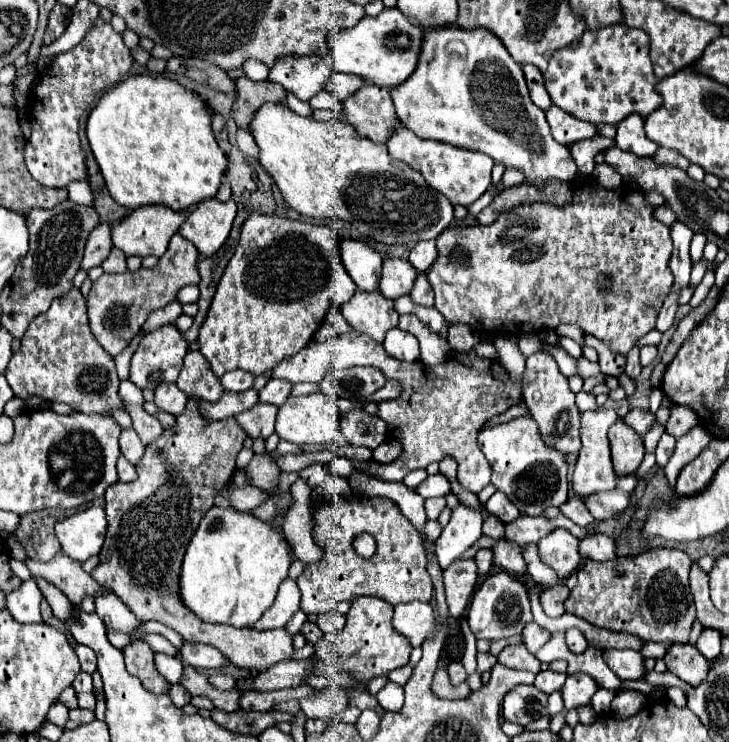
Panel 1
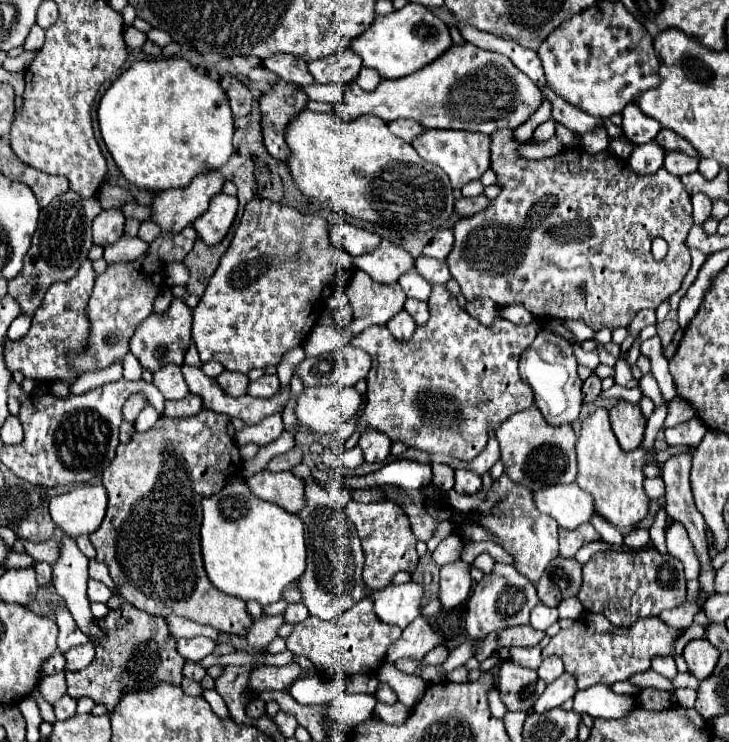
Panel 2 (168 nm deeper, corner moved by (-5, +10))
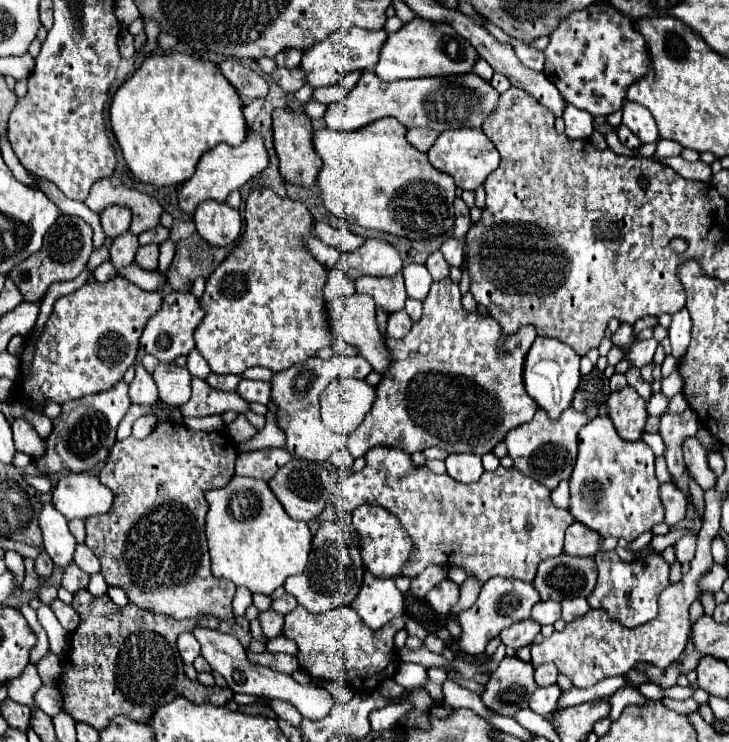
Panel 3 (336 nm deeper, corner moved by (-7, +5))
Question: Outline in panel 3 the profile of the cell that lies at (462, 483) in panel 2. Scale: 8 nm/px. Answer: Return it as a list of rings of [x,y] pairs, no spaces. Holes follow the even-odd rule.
[[[449,454],[445,458],[445,466],[447,474],[461,484],[473,484],[483,474],[481,456],[475,454]]]

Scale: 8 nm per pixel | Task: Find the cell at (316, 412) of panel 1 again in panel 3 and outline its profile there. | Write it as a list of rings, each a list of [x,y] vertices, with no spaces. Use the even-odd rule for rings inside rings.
[[[333,380],[321,394],[321,420],[337,432],[349,436],[373,404],[373,386],[365,380]]]

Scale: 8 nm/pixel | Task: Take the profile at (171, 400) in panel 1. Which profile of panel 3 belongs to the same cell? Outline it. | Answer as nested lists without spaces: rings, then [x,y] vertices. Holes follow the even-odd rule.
[[[159,364],[153,372],[159,398],[169,406],[183,406],[191,396],[191,374],[177,364]]]

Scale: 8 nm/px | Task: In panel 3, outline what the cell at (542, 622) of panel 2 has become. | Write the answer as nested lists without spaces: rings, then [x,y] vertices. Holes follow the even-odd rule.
[[[537,602],[537,604],[533,606],[531,618],[533,618],[535,622],[539,622],[541,626],[545,626],[545,624],[555,624],[555,620],[561,618],[561,606],[559,606],[559,602]]]

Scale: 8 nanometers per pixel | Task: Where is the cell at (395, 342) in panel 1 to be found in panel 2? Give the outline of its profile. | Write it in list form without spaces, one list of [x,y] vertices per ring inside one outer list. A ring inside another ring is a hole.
[[[401,311],[399,315],[393,315],[389,321],[387,321],[387,329],[397,337],[397,339],[409,339],[415,331],[415,321],[413,317],[407,313],[407,311]]]

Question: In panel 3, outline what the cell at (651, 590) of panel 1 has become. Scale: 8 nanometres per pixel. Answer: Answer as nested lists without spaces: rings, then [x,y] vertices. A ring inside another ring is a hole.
[[[599,552],[595,554],[597,562],[597,584],[593,594],[589,594],[587,602],[591,608],[603,608],[613,620],[627,628],[641,626],[657,616],[659,592],[669,586],[669,564],[661,554],[647,554],[631,564],[619,560],[615,552]]]

